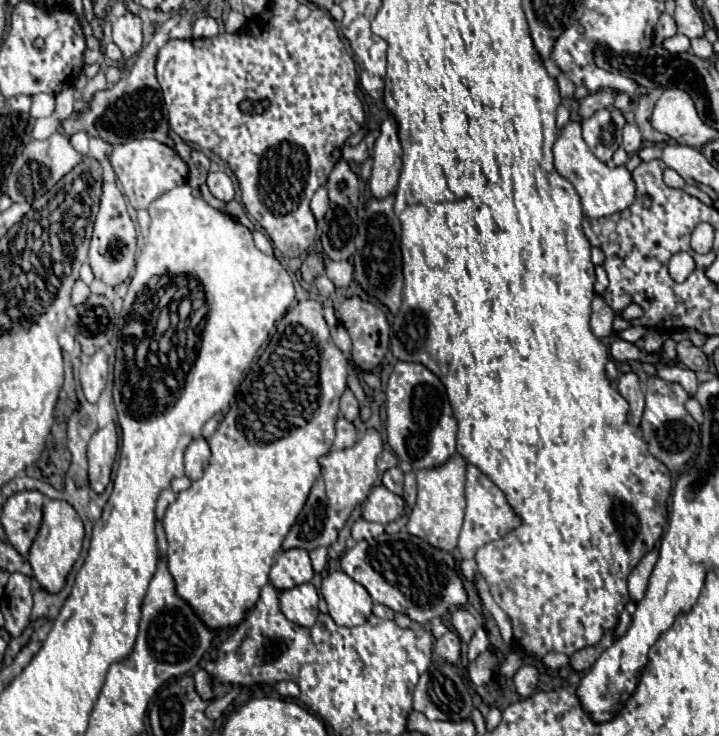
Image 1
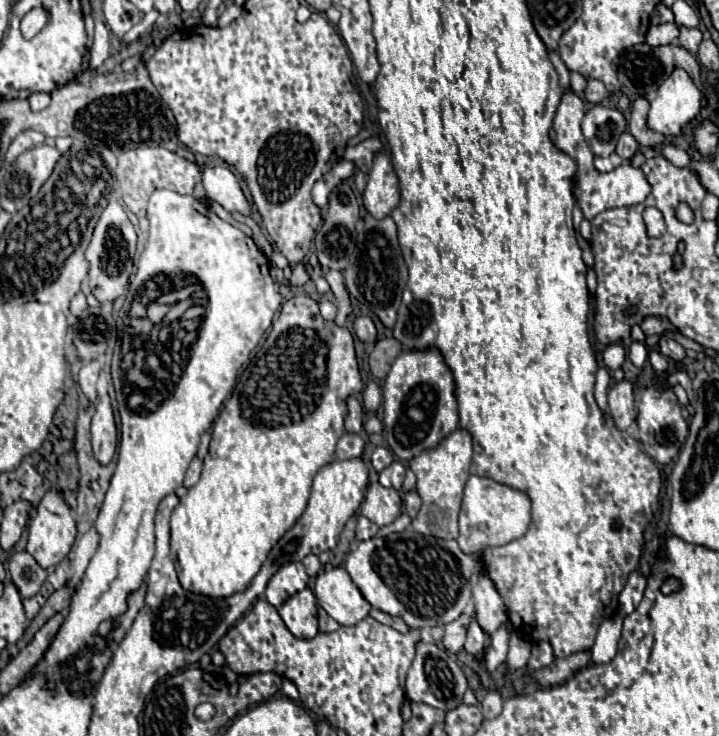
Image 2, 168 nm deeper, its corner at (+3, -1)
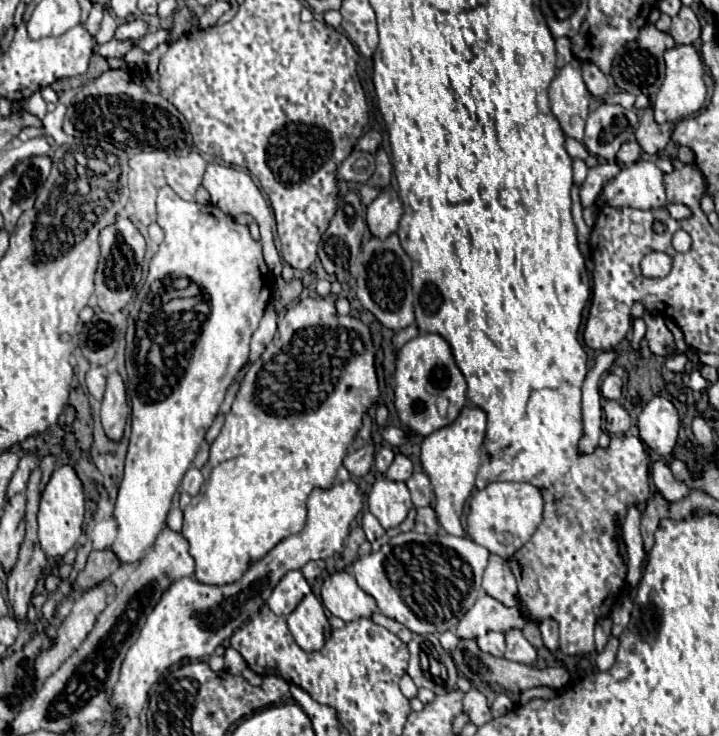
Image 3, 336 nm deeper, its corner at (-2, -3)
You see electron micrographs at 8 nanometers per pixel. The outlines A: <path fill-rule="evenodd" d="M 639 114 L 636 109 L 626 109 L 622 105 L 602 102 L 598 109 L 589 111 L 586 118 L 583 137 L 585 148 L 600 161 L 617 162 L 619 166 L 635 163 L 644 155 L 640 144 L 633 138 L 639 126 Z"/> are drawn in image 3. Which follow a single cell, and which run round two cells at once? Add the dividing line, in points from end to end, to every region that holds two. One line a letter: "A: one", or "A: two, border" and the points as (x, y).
A: two, border (632, 138), (619, 147), (615, 154), (615, 161)

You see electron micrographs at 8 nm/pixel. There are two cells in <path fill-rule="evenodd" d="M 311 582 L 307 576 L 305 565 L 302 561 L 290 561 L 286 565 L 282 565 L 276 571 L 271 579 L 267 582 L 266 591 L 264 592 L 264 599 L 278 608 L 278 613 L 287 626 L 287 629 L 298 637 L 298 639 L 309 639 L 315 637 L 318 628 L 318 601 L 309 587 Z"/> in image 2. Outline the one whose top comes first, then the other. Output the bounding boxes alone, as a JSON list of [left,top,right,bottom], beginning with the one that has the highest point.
[[264,561,310,608],[278,587,319,639]]

